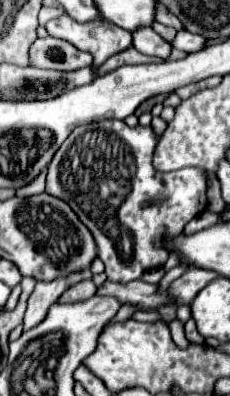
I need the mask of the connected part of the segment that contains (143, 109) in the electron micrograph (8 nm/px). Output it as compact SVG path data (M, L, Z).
M161 94L158 96L152 97L152 99L148 99L145 102L143 102L135 111L134 114L136 114L137 117L140 115L150 112L151 109L158 103L162 103L166 98L168 97L168 94Z

